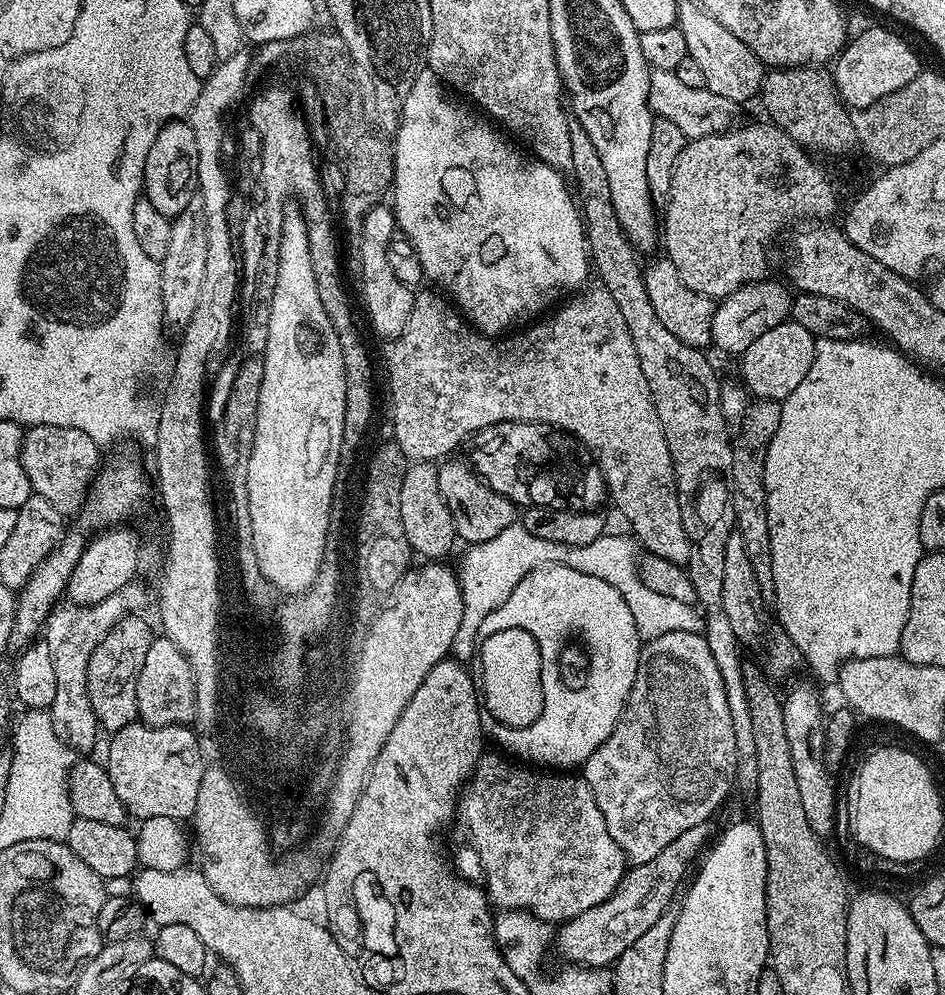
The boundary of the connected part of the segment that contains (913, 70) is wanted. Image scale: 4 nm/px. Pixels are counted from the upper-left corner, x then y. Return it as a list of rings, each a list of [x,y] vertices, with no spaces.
[[[868,28],[851,37],[835,57],[836,69],[831,69],[836,83],[836,95],[849,109],[870,106],[891,92],[901,90],[922,71],[916,52],[896,32],[888,28]]]

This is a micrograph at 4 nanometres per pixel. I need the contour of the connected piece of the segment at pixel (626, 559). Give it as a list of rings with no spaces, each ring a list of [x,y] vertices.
[[[523,523],[511,524],[491,544],[474,544],[467,549],[468,553],[460,560],[458,575],[464,613],[462,624],[458,626],[458,634],[452,643],[451,655],[461,662],[473,659],[476,650],[476,635],[478,626],[505,600],[508,594],[526,578],[535,568],[545,564],[565,564],[570,570],[582,570],[582,574],[590,574],[594,578],[602,578],[602,582],[610,582],[622,598],[626,598],[626,606],[630,606],[630,614],[634,614],[634,622],[641,637],[645,641],[658,638],[667,632],[699,632],[703,633],[706,623],[705,617],[693,605],[678,602],[675,598],[666,598],[666,594],[656,594],[642,582],[638,567],[637,545],[627,535],[611,536],[605,534],[594,538],[594,542],[586,546],[570,546],[562,542],[546,542],[530,530],[526,530]]]

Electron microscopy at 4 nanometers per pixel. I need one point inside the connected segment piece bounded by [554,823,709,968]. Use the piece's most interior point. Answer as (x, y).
(596, 938)

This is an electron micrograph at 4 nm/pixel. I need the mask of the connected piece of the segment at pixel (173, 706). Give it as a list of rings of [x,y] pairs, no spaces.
[[[167,638],[153,639],[150,650],[146,650],[146,662],[142,662],[142,670],[136,683],[137,717],[151,728],[162,728],[193,723],[196,715],[196,695],[192,685],[192,671],[178,646]]]

